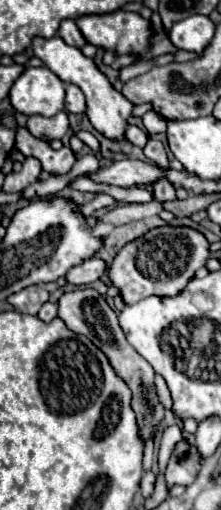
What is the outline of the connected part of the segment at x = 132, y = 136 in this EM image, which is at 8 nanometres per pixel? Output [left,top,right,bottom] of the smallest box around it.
[126,125,148,149]

